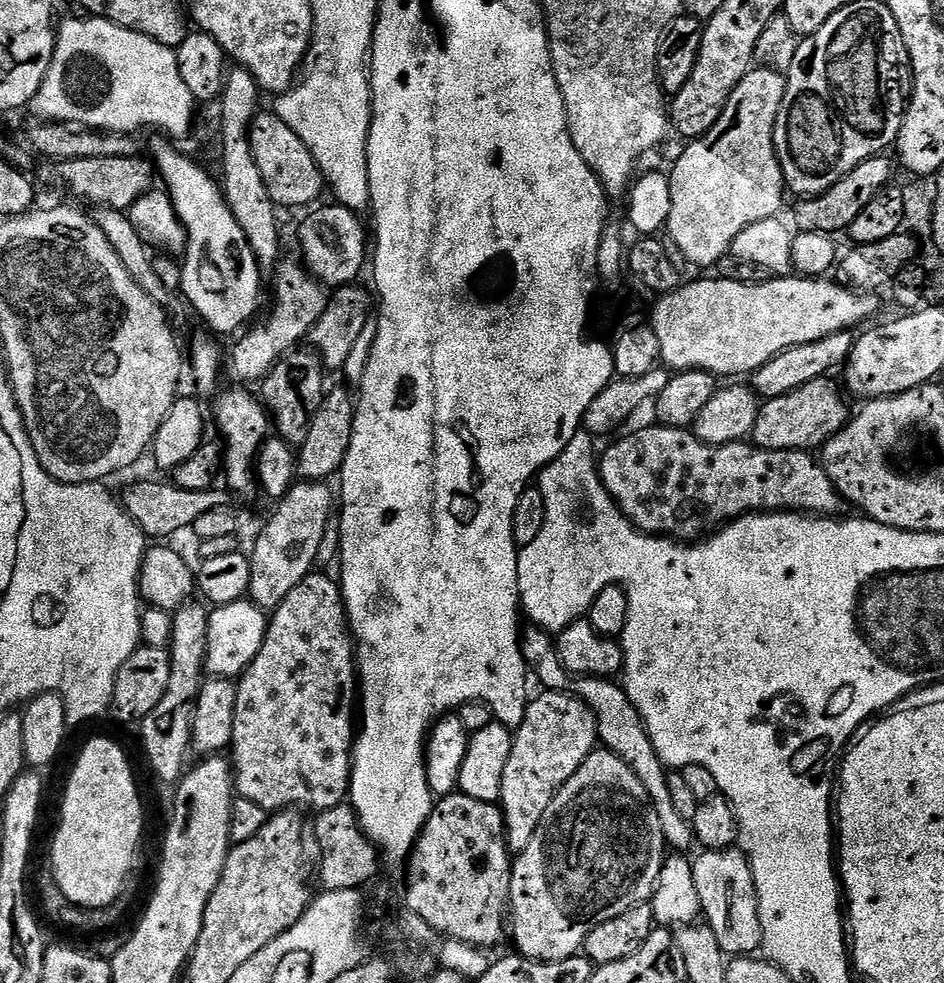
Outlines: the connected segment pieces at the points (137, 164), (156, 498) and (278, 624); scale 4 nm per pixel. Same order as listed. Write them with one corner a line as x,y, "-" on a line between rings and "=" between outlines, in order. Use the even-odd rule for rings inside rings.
135,155
62,160
55,165
56,176
78,199
89,200
89,205
127,212
134,206
134,202
138,202
138,198
142,198
154,188
153,161
148,158
140,159
139,155
=
140,480
137,484
132,484
122,495
122,507
128,516
140,529
144,531
145,537
154,539
156,542
164,542
167,536
172,536
175,532
191,529
194,522
198,522
198,517
207,514
209,510
229,507
229,493
216,492
217,490
182,490
177,484
165,482
159,484
156,480
=
309,574
271,613
266,638
262,642
262,650
250,662
250,666
239,677
236,684
236,705
234,706
234,730
230,745
230,763
234,773
234,792
236,796
250,798
250,802
258,802
269,814
285,810
305,810
316,808
317,813
330,810
334,806
345,803
349,799
352,787
352,746
356,743
358,731
358,661
354,651
354,640
350,635
348,613
344,610
344,594
339,583
328,574
316,576

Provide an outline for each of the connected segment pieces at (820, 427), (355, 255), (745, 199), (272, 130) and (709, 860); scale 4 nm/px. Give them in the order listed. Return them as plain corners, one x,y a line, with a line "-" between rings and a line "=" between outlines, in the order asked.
832,378
811,380
790,394
763,401
758,418
754,422
751,443
757,448
766,450
794,450
795,452
816,450
827,444
828,440
850,419
848,404
844,401
845,393
841,385
837,384
=
332,202
329,208
319,208
312,210
317,212
309,211
309,216
300,224
299,255
304,267
321,284
335,290
361,279
359,276
364,268
364,259
370,256
370,236
364,233
361,213
344,208
338,202
=
753,67
738,82
734,94
722,110
718,122
704,136
697,136
692,144
676,160
670,171
670,218
666,225
667,235
678,242
689,265
708,268
719,265
732,250
732,243
746,226
762,222
771,216
779,217
780,207
786,197
784,171
778,155
778,121
784,108
787,79
777,69
=
261,110
256,113
250,126
248,141
254,150
258,170
262,173
262,182
266,182
266,190
270,190
270,198
275,202
277,209
307,209
315,205
315,200
324,192
324,172
320,169
315,154
308,149
307,142
300,137
303,135
289,121
288,124
282,117
=
739,847
709,848
699,853
700,857
692,860
694,870
694,887
698,889
698,902
703,919
708,928
714,930
714,938
718,938
718,946
722,946
725,957
748,958
759,953
764,947
762,942
762,922
758,910
758,894
754,886
754,874
748,856

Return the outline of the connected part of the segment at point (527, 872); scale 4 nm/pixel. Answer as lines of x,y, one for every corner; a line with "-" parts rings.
594,750
584,759
578,771
556,791
556,797
550,802
534,838
530,838
530,846
526,846
526,850
522,850
515,857
512,865
510,894
508,895
510,940
512,936
513,942
516,943
515,951
528,960
545,960
546,962
565,960
577,955
583,949
586,934
590,934
590,930
594,930
594,926
599,926
601,922
610,922
610,918
618,918
618,914
630,910
636,904
647,904
651,901
652,891
656,888
665,855
666,841
662,834
662,826
658,822
658,814
650,802
650,794
646,794
646,786
642,786
642,782
638,782
638,774
634,774
634,770
630,770
630,766
626,766
626,762
622,762
622,758
618,758
613,752

